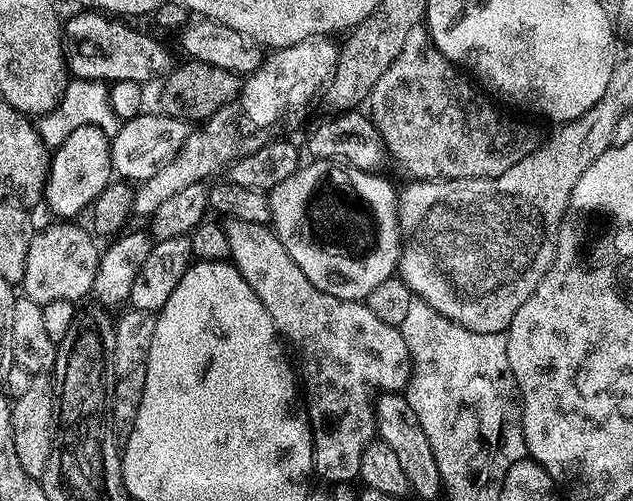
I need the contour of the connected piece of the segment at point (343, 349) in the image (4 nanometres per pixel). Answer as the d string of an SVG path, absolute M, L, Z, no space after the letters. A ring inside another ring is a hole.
M243 221L225 222L226 234L228 235L228 247L230 248L229 260L242 273L242 277L248 283L248 287L252 287L252 291L260 299L260 303L264 303L264 307L268 311L268 315L272 319L274 328L287 342L291 341L296 348L302 352L304 360L310 364L310 370L306 373L306 405L304 401L304 413L310 422L310 438L314 440L312 447L312 459L314 460L314 473L322 476L329 483L337 482L353 482L358 477L360 471L360 461L364 459L364 451L375 440L375 402L381 394L401 394L407 388L411 379L411 360L409 349L405 346L399 326L383 323L381 319L376 319L376 315L372 315L372 311L362 301L345 301L336 295L328 295L328 291L320 291L320 287L316 287L308 279L308 275L304 275L304 271L300 271L300 267L292 259L292 255L288 255L288 251L284 247L284 243L280 243L280 239L274 234L273 228L267 227L265 224L244 223Z

